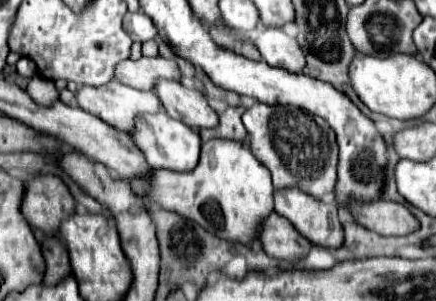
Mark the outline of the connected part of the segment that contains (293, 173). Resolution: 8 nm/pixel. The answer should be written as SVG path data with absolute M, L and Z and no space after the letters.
M256 101L244 111L242 123L248 131L248 145L256 159L272 173L274 189L300 187L300 191L306 191L316 199L334 191L338 145L332 127L322 117L294 105L266 105Z

